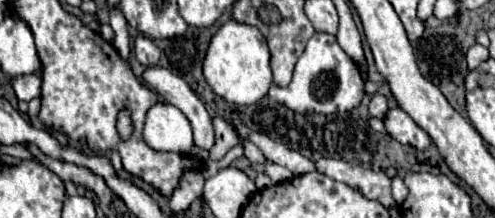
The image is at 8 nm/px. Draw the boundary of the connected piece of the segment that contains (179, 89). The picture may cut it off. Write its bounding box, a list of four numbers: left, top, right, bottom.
[144,67,216,149]

